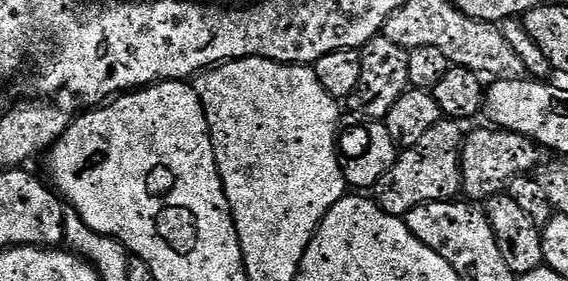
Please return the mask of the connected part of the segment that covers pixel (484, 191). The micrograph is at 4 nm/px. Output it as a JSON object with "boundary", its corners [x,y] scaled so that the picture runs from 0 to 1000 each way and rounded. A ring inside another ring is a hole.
{"boundary":[[[857,456],[838,463],[817,498],[817,541],[810,559],[810,644],[813,676],[826,708],[857,712],[882,687],[894,644],[910,626],[930,626],[951,577],[952,523],[935,491],[903,477],[900,463]]]}

